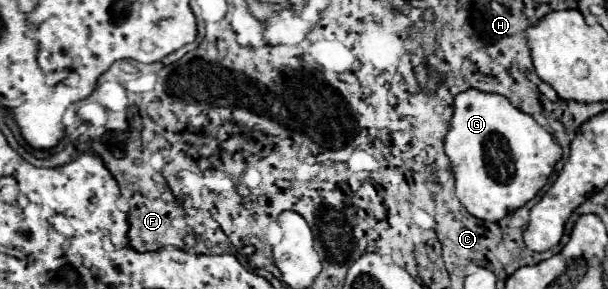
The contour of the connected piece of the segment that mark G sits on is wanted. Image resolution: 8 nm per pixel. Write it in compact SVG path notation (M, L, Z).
M466 90L454 98L454 118L446 136L446 154L452 160L458 200L472 216L484 222L500 222L540 192L552 176L556 162L562 158L562 148L550 132L546 132L532 116L514 108L508 98L500 94L484 94L480 90Z

